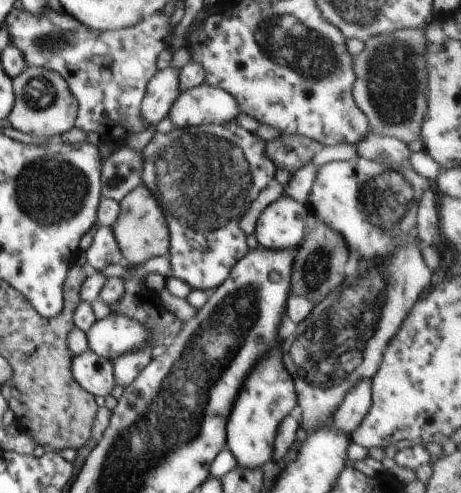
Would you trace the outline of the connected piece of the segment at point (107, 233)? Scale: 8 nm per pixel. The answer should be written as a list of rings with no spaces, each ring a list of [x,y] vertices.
[[[98,226],[92,243],[85,253],[88,264],[97,271],[108,265],[123,262],[122,252],[116,242],[113,227]]]

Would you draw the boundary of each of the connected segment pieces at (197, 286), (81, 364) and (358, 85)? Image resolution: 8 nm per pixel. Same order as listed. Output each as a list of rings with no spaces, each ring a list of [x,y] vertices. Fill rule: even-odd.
[[[200,126],[194,127],[176,128],[174,127],[171,132],[167,134],[155,133],[150,143],[141,150],[142,156],[144,156],[144,168],[142,171],[142,183],[152,194],[154,198],[158,200],[166,218],[168,218],[168,230],[170,232],[170,248],[168,252],[168,259],[172,269],[174,277],[183,280],[193,288],[194,290],[213,289],[220,286],[229,276],[230,271],[234,268],[234,265],[246,256],[246,253],[250,250],[246,245],[246,236],[240,228],[240,220],[242,216],[246,214],[246,210],[250,208],[250,204],[258,198],[258,194],[262,192],[265,186],[270,184],[270,181],[275,178],[277,166],[268,158],[266,154],[266,141],[262,140],[255,132],[250,131],[250,154],[243,152],[238,148],[238,142],[234,142],[234,138],[230,138],[230,130],[222,130],[222,126]]]
[[[92,350],[73,356],[72,364],[70,366],[74,380],[78,382],[84,390],[92,393],[94,396],[108,396],[112,392],[112,388],[115,385],[115,378],[113,373],[113,364],[111,360],[104,357],[99,357]]]
[[[433,16],[428,18],[420,28],[400,28],[392,34],[370,36],[365,41],[364,49],[352,56],[352,68],[356,75],[352,90],[354,102],[366,114],[373,134],[398,138],[406,145],[421,136],[428,108],[428,66],[424,58],[428,42],[424,30],[432,19]]]

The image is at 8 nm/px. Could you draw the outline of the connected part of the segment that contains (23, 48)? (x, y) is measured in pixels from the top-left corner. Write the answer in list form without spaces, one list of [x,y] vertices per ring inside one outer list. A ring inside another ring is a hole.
[[[47,7],[42,16],[32,16],[22,9],[12,9],[5,27],[13,44],[30,66],[47,68],[66,80],[78,101],[75,127],[84,132],[98,132],[102,143],[125,145],[129,136],[147,129],[142,120],[141,104],[146,86],[157,71],[157,60],[169,47],[174,27],[171,16],[159,11],[138,24],[116,30],[85,28],[72,14]]]

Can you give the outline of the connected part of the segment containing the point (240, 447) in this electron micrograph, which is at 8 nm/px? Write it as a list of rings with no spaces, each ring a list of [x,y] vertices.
[[[276,348],[268,350],[264,358],[250,370],[244,386],[238,392],[236,404],[230,410],[226,424],[227,446],[236,459],[237,466],[256,470],[267,462],[274,463],[274,440],[280,423],[296,406],[294,380],[282,364],[282,356]]]

